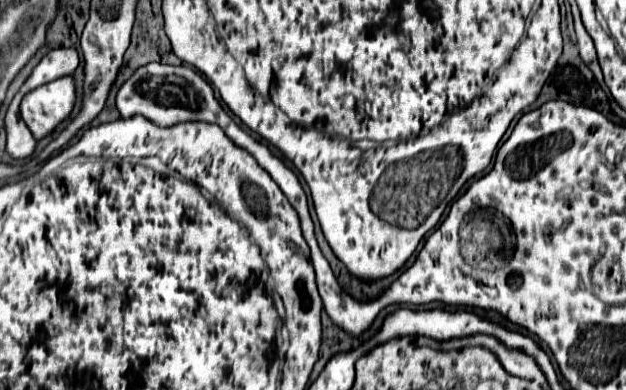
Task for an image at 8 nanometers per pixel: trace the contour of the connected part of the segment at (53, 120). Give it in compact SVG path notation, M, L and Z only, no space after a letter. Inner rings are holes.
M66 76L28 92L20 104L20 116L36 138L44 138L70 114L72 104L74 82Z

